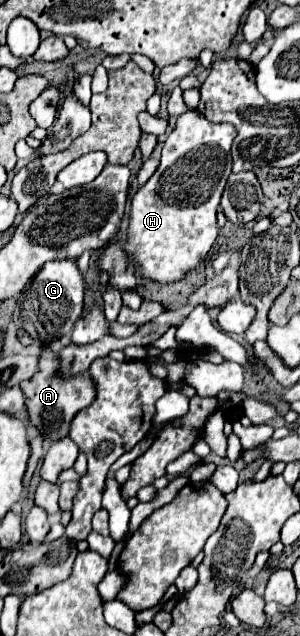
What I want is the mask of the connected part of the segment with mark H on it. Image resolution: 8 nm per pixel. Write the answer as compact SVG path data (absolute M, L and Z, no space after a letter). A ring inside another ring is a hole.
M189 110L177 118L173 132L163 144L157 172L137 190L131 202L131 222L125 250L139 262L139 268L135 270L137 276L163 284L177 282L207 256L217 240L217 208L221 202L221 192L231 174L231 140L235 134L237 132L233 124L213 124L197 110Z

